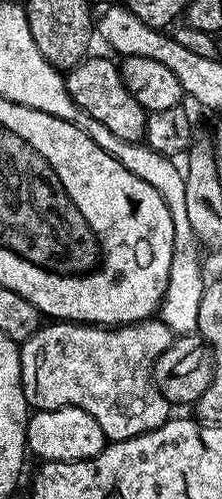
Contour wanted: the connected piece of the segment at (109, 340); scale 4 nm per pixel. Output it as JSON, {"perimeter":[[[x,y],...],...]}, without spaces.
{"perimeter":[[[161,318],[117,326],[47,323],[20,344],[20,378],[24,398],[31,409],[40,412],[72,407],[92,414],[92,418],[100,422],[100,430],[104,430],[107,441],[136,438],[156,430],[171,419],[172,406],[154,385],[152,369],[160,354],[164,354],[164,350],[168,350],[175,339],[176,334]]]}

